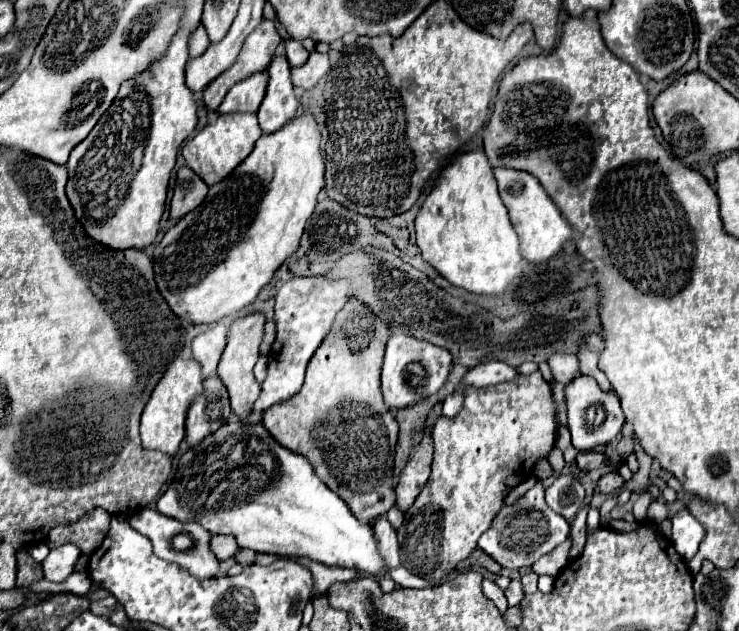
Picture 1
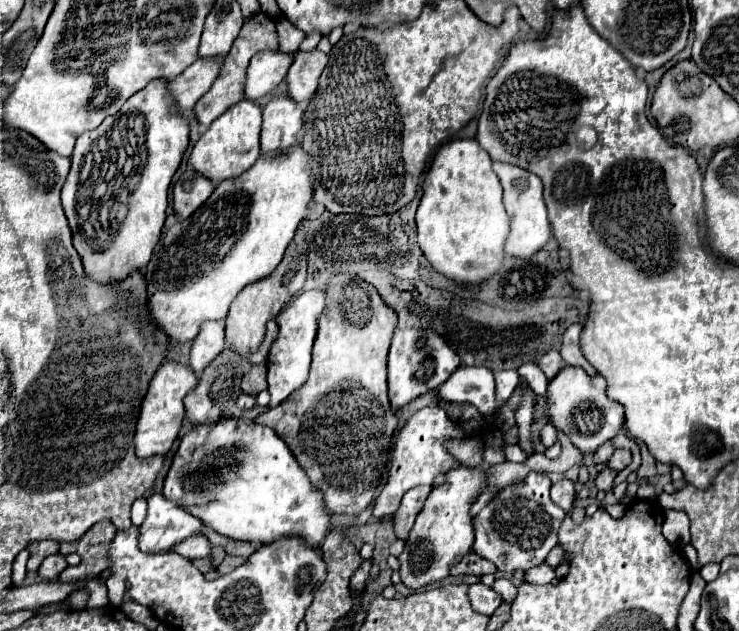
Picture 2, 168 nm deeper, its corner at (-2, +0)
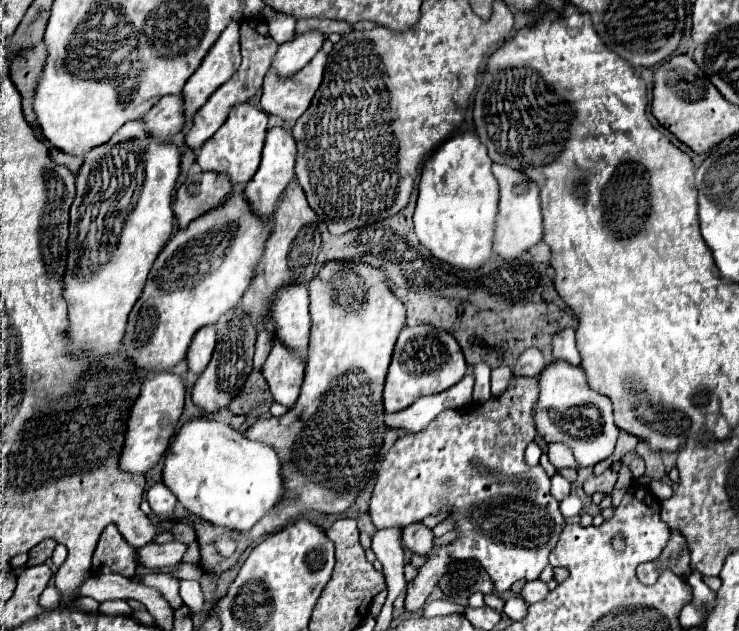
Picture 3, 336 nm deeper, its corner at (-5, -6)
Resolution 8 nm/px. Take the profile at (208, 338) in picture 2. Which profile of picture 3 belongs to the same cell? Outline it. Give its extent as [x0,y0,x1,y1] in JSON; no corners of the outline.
[187,328,217,374]

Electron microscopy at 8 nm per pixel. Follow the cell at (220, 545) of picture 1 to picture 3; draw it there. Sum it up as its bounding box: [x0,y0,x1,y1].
[137,542,187,570]

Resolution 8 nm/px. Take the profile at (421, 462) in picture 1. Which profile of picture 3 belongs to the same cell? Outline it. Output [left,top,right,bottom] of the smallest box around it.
[403,522,435,556]

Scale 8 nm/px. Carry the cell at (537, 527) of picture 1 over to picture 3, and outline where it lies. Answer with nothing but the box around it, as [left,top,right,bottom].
[369,378,565,592]

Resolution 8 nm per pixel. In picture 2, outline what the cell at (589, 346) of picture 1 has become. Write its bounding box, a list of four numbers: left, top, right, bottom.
[560,324,596,374]

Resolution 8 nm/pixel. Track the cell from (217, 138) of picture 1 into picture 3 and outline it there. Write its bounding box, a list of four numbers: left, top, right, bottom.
[197,104,267,184]

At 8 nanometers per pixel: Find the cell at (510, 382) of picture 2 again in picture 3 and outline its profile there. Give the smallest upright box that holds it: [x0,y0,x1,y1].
[473,364,491,404]

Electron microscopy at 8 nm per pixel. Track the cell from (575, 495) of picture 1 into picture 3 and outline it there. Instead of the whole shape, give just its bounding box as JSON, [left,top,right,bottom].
[551,474,571,502]

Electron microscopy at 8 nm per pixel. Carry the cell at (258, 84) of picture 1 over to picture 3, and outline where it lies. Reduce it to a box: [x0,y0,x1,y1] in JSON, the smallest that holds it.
[271,32,323,78]

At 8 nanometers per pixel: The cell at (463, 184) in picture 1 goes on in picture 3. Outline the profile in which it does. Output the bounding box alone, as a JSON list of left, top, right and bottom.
[415,132,499,270]

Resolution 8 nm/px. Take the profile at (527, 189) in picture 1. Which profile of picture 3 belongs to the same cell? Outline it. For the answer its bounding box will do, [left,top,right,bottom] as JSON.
[493,164,543,260]

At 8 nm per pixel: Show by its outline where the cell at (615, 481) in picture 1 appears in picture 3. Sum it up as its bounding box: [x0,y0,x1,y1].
[583,470,617,496]

